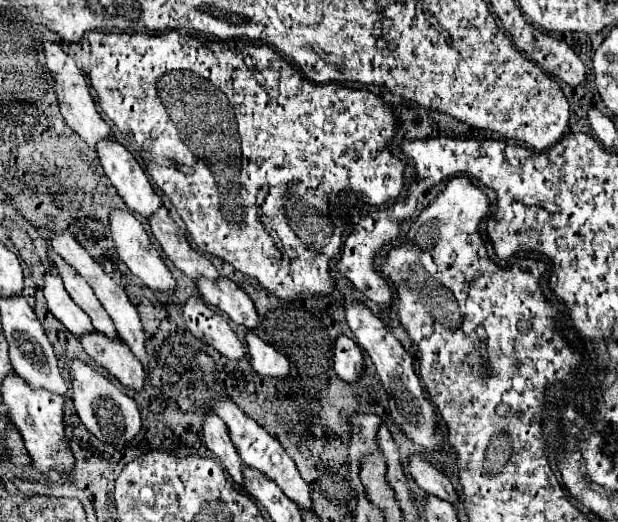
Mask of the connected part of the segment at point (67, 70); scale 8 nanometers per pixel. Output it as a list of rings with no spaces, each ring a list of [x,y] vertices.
[[[43,40],[43,48],[45,48],[45,60],[47,60],[47,68],[53,76],[53,90],[55,90],[55,96],[59,100],[59,108],[61,108],[61,116],[65,118],[65,122],[91,146],[95,148],[97,140],[101,138],[107,138],[107,134],[111,134],[111,128],[105,124],[105,120],[99,116],[97,108],[95,108],[95,102],[91,98],[91,92],[89,92],[89,86],[85,82],[85,76],[81,74],[81,70],[77,68],[75,60],[69,58],[59,44],[53,44],[53,42],[47,42]]]

